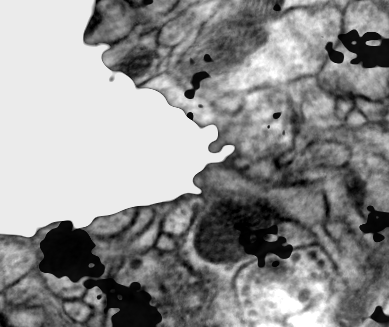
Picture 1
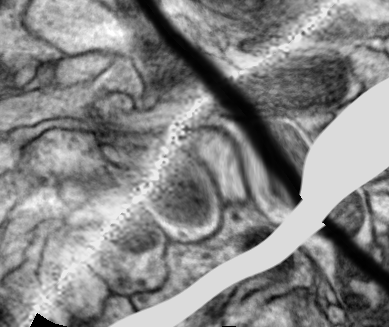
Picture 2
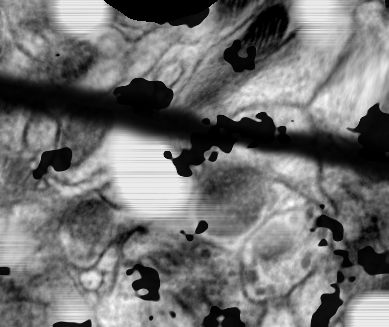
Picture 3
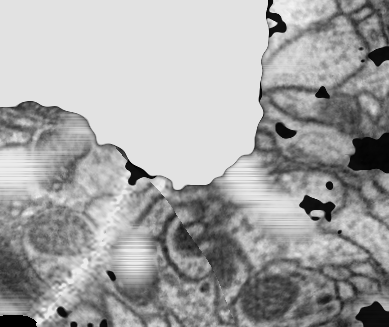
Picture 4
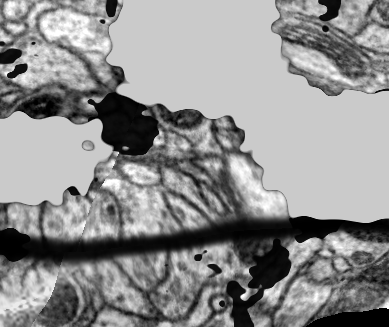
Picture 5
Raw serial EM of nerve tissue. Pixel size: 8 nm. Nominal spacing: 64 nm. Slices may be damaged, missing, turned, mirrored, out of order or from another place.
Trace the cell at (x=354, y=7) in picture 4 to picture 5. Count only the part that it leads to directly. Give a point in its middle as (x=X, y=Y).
(x=15, y=8)

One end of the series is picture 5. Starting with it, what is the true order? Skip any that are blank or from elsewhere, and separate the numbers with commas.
5, 4, 2, 3, 1

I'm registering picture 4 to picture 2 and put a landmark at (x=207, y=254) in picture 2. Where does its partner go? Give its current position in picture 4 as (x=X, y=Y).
(x=183, y=291)

